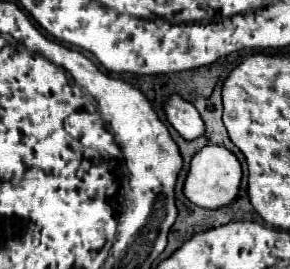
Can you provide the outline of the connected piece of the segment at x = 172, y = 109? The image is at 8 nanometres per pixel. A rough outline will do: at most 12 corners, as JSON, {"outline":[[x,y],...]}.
{"outline":[[169,95],[163,103],[167,121],[185,139],[203,135],[197,109]]}

